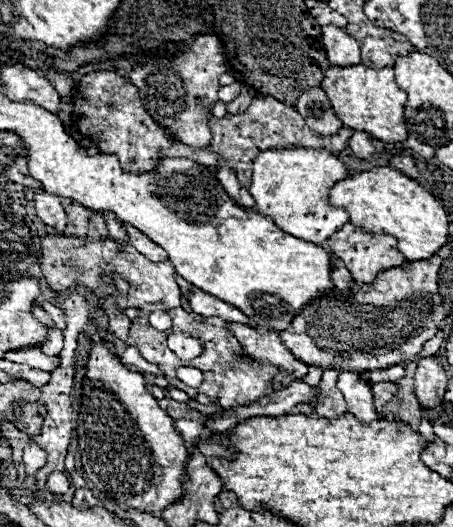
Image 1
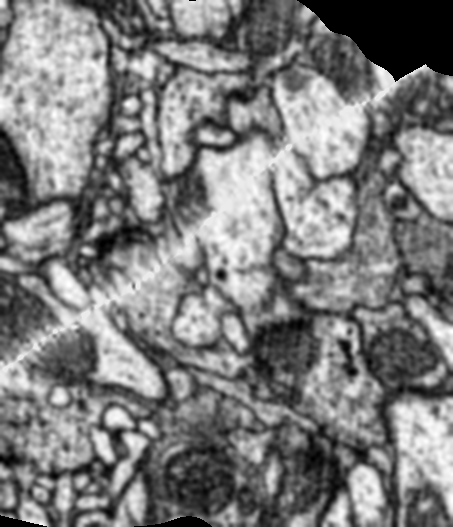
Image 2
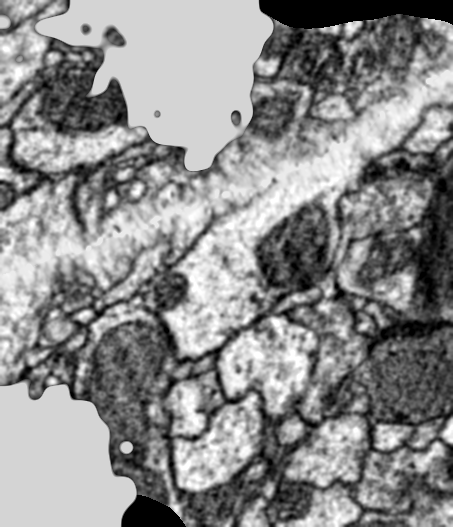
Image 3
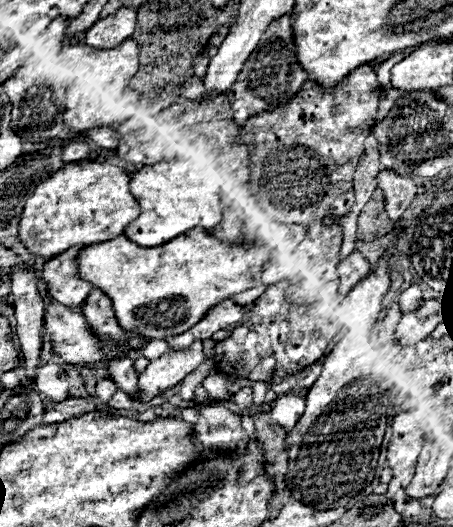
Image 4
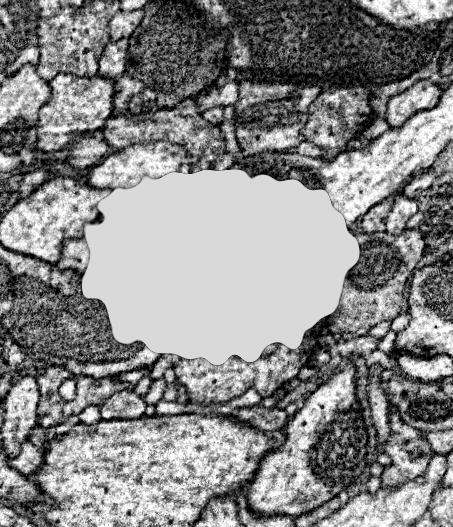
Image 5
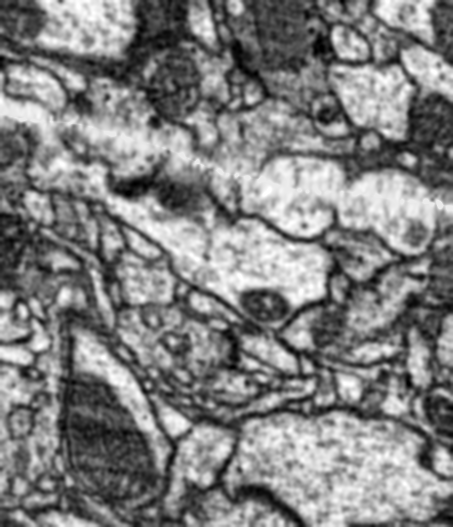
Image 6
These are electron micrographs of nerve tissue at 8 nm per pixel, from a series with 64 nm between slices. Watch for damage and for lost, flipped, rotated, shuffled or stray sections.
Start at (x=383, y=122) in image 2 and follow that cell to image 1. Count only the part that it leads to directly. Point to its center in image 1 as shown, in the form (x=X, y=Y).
(x=402, y=163)

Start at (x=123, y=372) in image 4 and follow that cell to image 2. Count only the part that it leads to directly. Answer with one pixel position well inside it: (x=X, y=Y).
(x=126, y=145)

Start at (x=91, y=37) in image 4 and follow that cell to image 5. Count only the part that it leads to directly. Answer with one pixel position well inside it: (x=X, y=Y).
(x=112, y=64)

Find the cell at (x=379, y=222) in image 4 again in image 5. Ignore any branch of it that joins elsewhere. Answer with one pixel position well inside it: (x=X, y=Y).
(x=374, y=221)

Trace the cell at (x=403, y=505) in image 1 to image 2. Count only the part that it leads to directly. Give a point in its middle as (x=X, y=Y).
(x=51, y=95)

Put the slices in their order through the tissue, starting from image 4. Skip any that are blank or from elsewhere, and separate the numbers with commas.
4, 2, 6, 1, 3, 5

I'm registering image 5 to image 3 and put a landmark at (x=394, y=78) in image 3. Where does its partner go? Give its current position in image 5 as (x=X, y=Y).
(x=448, y=161)

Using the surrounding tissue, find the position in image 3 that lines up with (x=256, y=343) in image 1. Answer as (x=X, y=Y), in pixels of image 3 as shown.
(x=133, y=274)

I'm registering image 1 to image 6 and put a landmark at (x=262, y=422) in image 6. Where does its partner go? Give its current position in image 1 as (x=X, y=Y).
(x=272, y=424)

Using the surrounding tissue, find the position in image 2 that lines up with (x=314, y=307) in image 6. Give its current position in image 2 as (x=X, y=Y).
(x=198, y=162)

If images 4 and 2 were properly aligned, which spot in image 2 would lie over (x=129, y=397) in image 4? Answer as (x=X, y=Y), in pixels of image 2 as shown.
(x=120, y=138)

